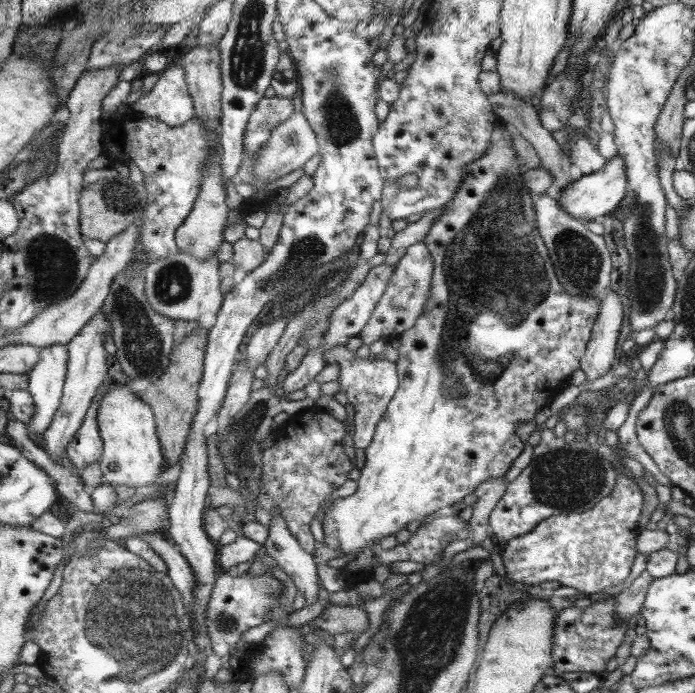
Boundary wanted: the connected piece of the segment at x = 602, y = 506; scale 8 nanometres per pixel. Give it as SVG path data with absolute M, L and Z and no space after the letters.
M620 476L606 499L581 514L552 516L538 523L529 534L514 538L500 552L506 577L526 585L560 582L576 588L582 596L601 596L604 588L623 584L629 578L634 556L638 553L638 520L644 494L638 484Z

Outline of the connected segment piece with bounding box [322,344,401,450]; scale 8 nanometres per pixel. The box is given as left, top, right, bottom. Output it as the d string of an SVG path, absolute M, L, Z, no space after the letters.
M338 344L322 354L324 366L338 362L340 366L339 377L336 381L340 384L340 392L346 394L349 403L355 408L353 440L355 448L365 450L373 442L377 432L378 423L385 418L390 402L400 390L401 376L397 364L390 360L369 360L368 357L359 358L356 352L349 350L346 344Z

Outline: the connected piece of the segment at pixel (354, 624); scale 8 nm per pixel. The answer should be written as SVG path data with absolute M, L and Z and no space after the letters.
M336 605L326 606L326 609L313 621L304 625L302 634L304 636L312 633L314 628L322 628L330 635L344 634L353 632L354 638L368 630L370 623L368 622L367 613L358 606L346 606L344 608Z

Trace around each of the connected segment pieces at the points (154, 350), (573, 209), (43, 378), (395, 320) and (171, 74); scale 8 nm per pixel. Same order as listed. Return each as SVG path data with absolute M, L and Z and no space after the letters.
M125 269L116 276L101 310L113 321L112 336L117 348L115 355L124 374L131 379L147 378L156 381L171 365L170 356L175 346L175 320L158 314L148 306L144 292L144 273L135 274L133 270Z
M617 154L605 164L601 171L582 176L570 185L566 185L562 192L555 192L552 196L560 200L560 206L570 216L584 220L602 219L611 215L614 208L622 202L629 188L629 176L626 169L625 158Z
M54 344L40 350L40 360L29 373L29 391L34 400L34 415L29 432L43 434L60 406L68 368L69 348Z
M417 242L406 249L390 277L385 293L380 297L366 326L361 330L360 338L364 344L370 345L376 340L390 343L416 324L418 317L424 311L426 301L430 299L433 268L432 256L424 242Z
M174 65L158 74L159 80L150 93L131 104L142 116L156 117L168 125L182 126L195 116L196 106L185 82L183 67Z

